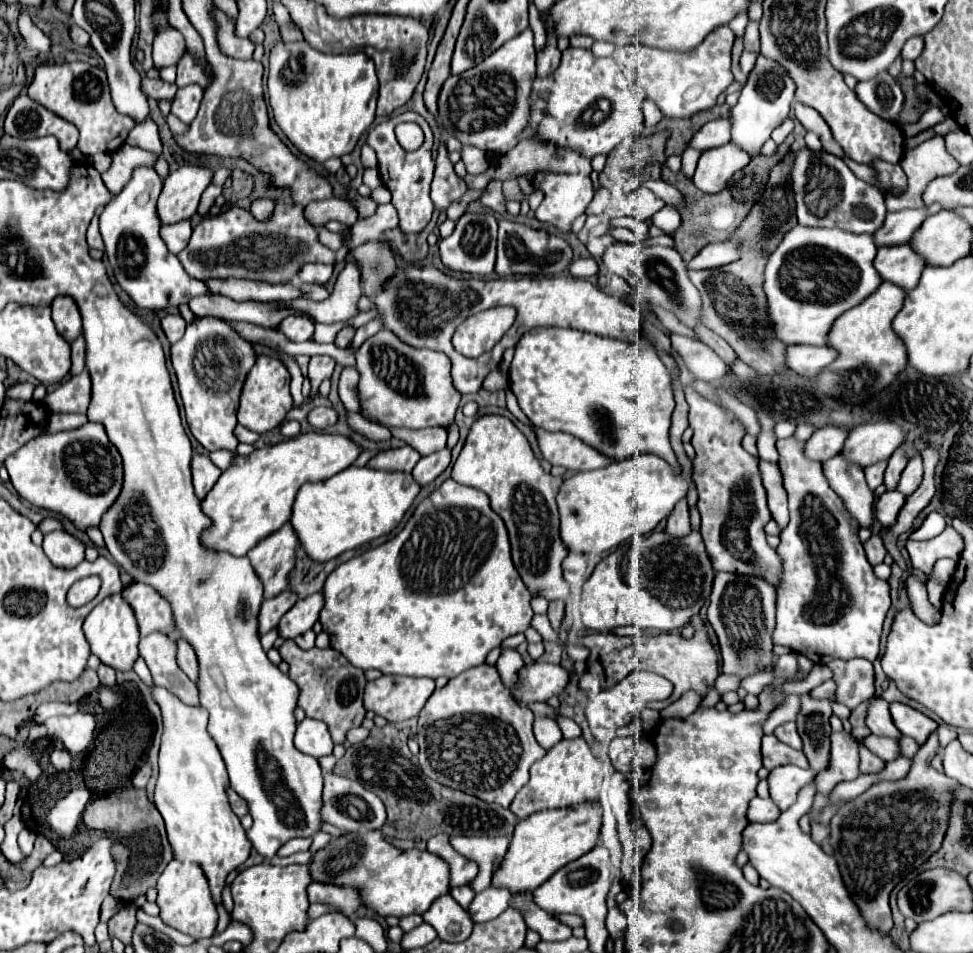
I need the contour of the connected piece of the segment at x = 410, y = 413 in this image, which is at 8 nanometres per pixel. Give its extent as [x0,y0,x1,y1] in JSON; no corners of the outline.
[356,330,460,428]

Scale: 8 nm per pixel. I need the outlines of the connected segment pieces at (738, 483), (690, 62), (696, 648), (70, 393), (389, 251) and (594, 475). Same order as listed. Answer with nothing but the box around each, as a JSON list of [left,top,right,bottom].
[[671,348,782,590],[620,26,736,118],[634,616,720,710],[44,372,90,412],[348,240,398,300],[556,454,690,558]]

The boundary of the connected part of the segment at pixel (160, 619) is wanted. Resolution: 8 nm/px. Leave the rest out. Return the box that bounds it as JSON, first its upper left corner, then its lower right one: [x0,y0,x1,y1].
[120,582,174,636]

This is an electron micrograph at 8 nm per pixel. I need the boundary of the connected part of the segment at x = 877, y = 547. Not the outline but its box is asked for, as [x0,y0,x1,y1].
[864,536,888,566]

